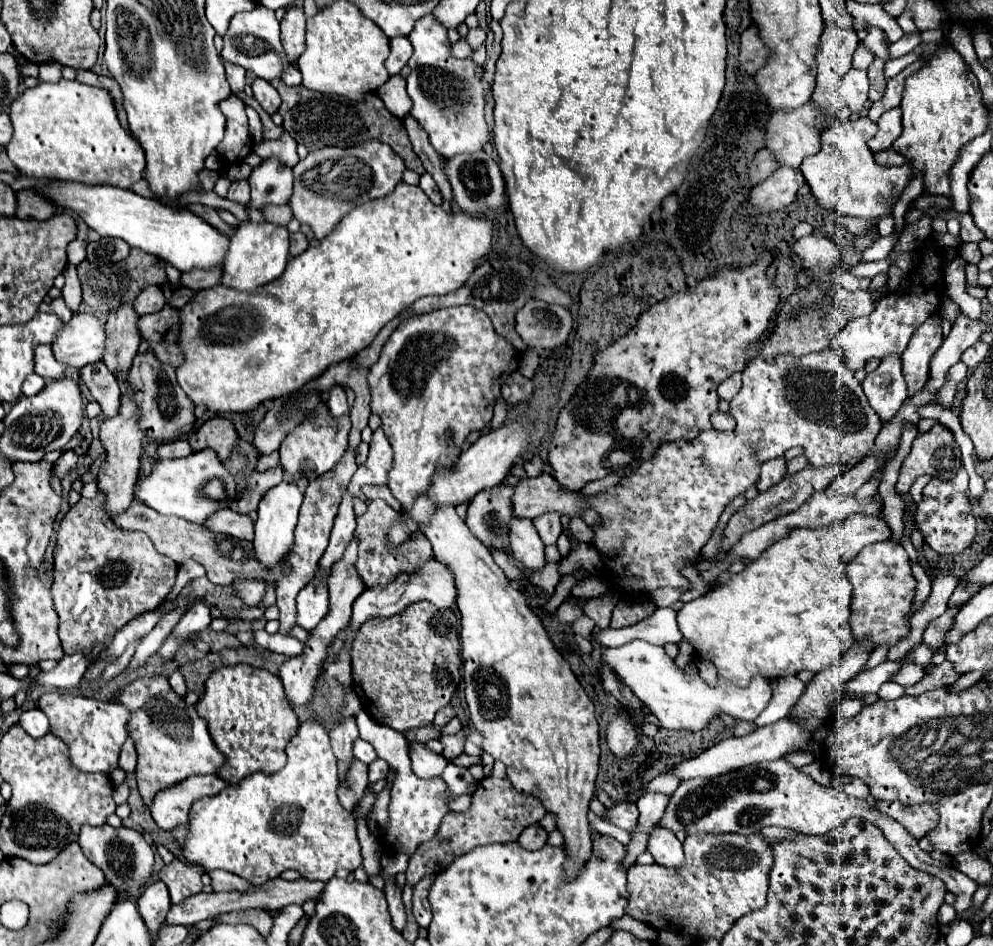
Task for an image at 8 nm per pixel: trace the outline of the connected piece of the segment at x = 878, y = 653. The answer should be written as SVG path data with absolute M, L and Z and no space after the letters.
M879 647L879 649L875 649L871 655L869 655L869 663L865 663L862 671L866 669L871 669L871 667L877 667L879 663L883 663L885 661L885 657L887 657L887 647Z

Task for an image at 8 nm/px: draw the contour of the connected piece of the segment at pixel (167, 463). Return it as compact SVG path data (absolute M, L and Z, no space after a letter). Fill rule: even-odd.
M203 449L203 451L197 451L197 453L193 453L189 457L181 457L181 459L159 459L151 467L149 475L143 475L141 479L137 479L135 489L133 489L133 497L137 501L141 501L143 505L155 509L161 515L175 515L175 517L183 517L183 519L187 519L191 523L203 525L207 515L213 515L215 511L227 507L229 499L235 497L235 479L223 467L223 463L215 455L215 451ZM213 477L223 481L225 493L227 493L225 501L213 501L213 499L203 497L201 489Z

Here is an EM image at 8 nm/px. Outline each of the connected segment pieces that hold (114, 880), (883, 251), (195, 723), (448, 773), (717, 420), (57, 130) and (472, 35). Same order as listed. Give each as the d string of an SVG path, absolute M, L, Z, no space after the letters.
M83 825L77 843L83 855L105 873L107 883L119 887L121 891L137 891L151 877L153 851L149 843L143 839L143 835L133 829L125 829L125 827L115 829L111 825L99 825L99 827Z
M893 231L893 233L887 235L887 237L879 237L877 243L875 243L873 247L869 247L869 249L861 255L861 261L863 261L863 263L869 263L869 261L887 259L889 253L891 253L891 249L897 245L899 237L901 237L901 231Z
M153 675L135 679L119 691L115 701L131 713L127 721L127 735L133 739L137 749L135 777L145 805L151 805L151 799L159 791L191 775L215 775L219 765L223 765L225 759L211 741L205 721L199 719L195 707L187 707L183 697L171 689L167 677Z
M449 763L445 767L445 771L441 773L443 781L447 783L449 791L451 791L451 797L459 797L459 795L473 795L475 787L477 787L477 781L473 779L473 775L469 773L469 769L465 767L457 767L453 763Z
M715 411L711 415L711 423L719 431L733 431L735 429L735 419L729 413L723 413L723 411Z
M61 79L59 83L39 83L33 89L25 89L25 93L11 103L9 115L15 133L5 149L13 165L23 175L37 179L69 179L91 185L105 183L123 189L129 189L133 183L137 183L143 177L145 153L141 145L133 139L133 135L129 135L121 127L115 103L105 89L67 79Z
M471 29L469 31L469 35L467 35L467 43L469 43L469 47L471 49L479 49L481 45L483 45L483 41L485 41L485 31L483 29Z

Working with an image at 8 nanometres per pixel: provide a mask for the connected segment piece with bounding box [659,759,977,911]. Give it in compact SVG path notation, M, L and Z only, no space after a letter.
M783 759L757 763L757 765L733 771L727 777L683 781L675 789L675 793L669 797L669 805L665 809L663 819L659 821L659 827L671 829L673 833L685 831L687 835L691 833L751 835L767 825L775 825L775 827L785 827L785 829L793 829L793 831L807 833L807 835L825 835L827 831L831 831L831 827L837 827L839 823L847 821L847 817L853 817L853 815L859 815L867 819L869 823L875 823L887 835L887 839L895 843L895 849L901 853L903 859L907 859L911 867L937 875L947 885L947 889L953 895L957 895L957 901L955 901L957 911L971 909L971 895L977 889L977 883L973 879L969 879L955 867L935 861L927 851L923 851L917 845L917 839L909 835L901 827L901 823L895 823L895 819L879 813L871 805L871 801L855 799L843 793L841 789L819 785Z

